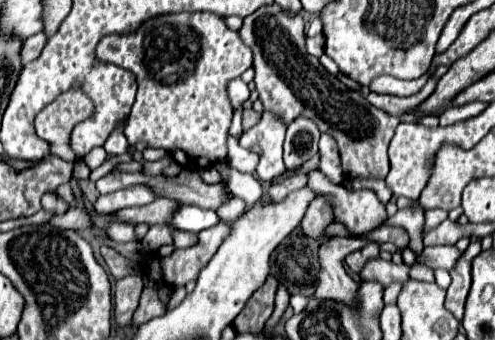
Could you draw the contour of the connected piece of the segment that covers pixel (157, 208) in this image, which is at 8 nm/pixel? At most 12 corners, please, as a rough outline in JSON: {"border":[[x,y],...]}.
{"border":[[156,199],[144,207],[112,213],[128,223],[166,223],[178,203]]}

